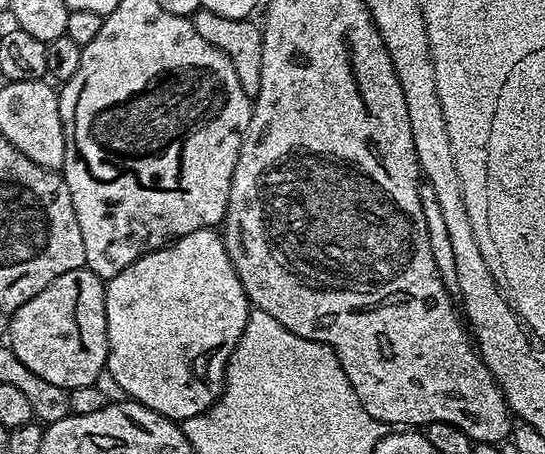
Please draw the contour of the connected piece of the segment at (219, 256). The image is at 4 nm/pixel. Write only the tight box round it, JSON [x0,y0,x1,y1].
[105,228,252,422]

